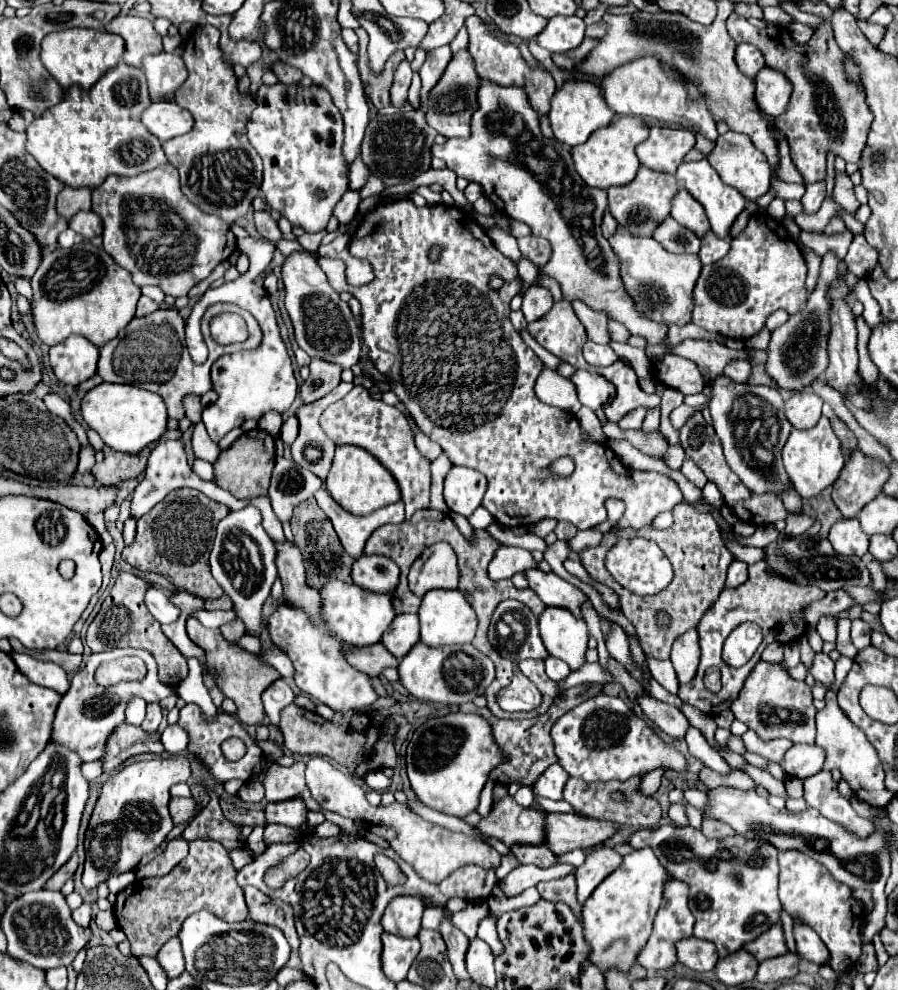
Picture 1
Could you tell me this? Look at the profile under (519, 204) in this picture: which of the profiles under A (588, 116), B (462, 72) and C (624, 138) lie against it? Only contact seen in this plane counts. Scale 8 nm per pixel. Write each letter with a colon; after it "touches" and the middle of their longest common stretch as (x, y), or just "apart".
A: touches (561, 141)
B: touches (471, 115)
C: touches (580, 176)

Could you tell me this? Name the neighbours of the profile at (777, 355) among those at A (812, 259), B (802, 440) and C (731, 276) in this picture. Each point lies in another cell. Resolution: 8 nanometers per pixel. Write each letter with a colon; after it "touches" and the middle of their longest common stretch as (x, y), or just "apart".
A: touches (817, 275)
B: apart
C: touches (801, 307)

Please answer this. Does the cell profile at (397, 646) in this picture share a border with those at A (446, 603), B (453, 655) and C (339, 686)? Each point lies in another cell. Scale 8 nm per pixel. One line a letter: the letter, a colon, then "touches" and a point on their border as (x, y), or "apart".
A: touches (419, 627)
B: touches (409, 649)
C: touches (387, 627)

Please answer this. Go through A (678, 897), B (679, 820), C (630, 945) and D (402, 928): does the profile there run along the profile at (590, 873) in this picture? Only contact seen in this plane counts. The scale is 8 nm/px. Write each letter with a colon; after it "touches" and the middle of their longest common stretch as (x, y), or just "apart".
A: apart
B: apart
C: touches (603, 880)
D: apart

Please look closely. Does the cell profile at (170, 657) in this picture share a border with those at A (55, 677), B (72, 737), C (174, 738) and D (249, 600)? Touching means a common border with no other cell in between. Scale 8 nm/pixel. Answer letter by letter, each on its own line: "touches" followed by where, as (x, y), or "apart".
A: apart
B: touches (145, 650)
C: apart
D: apart

